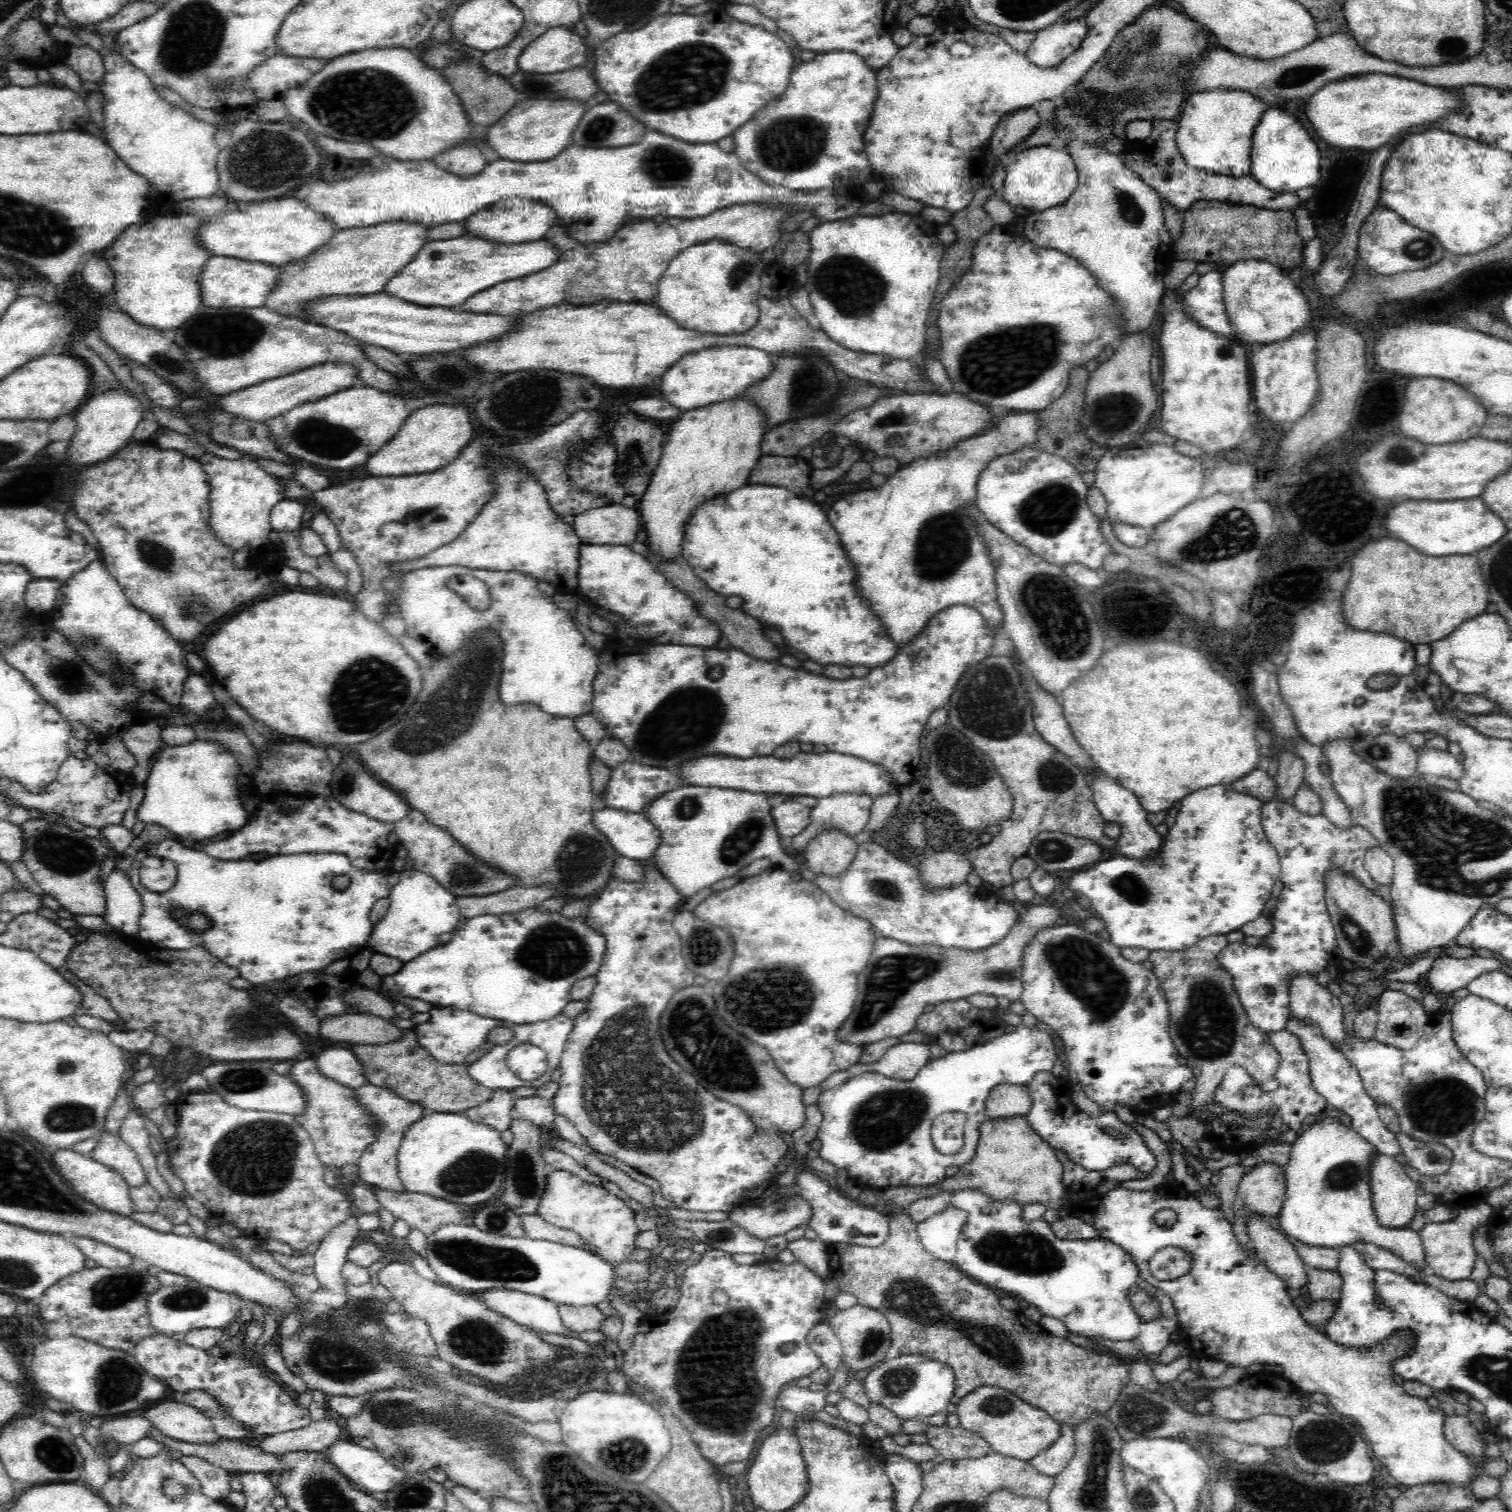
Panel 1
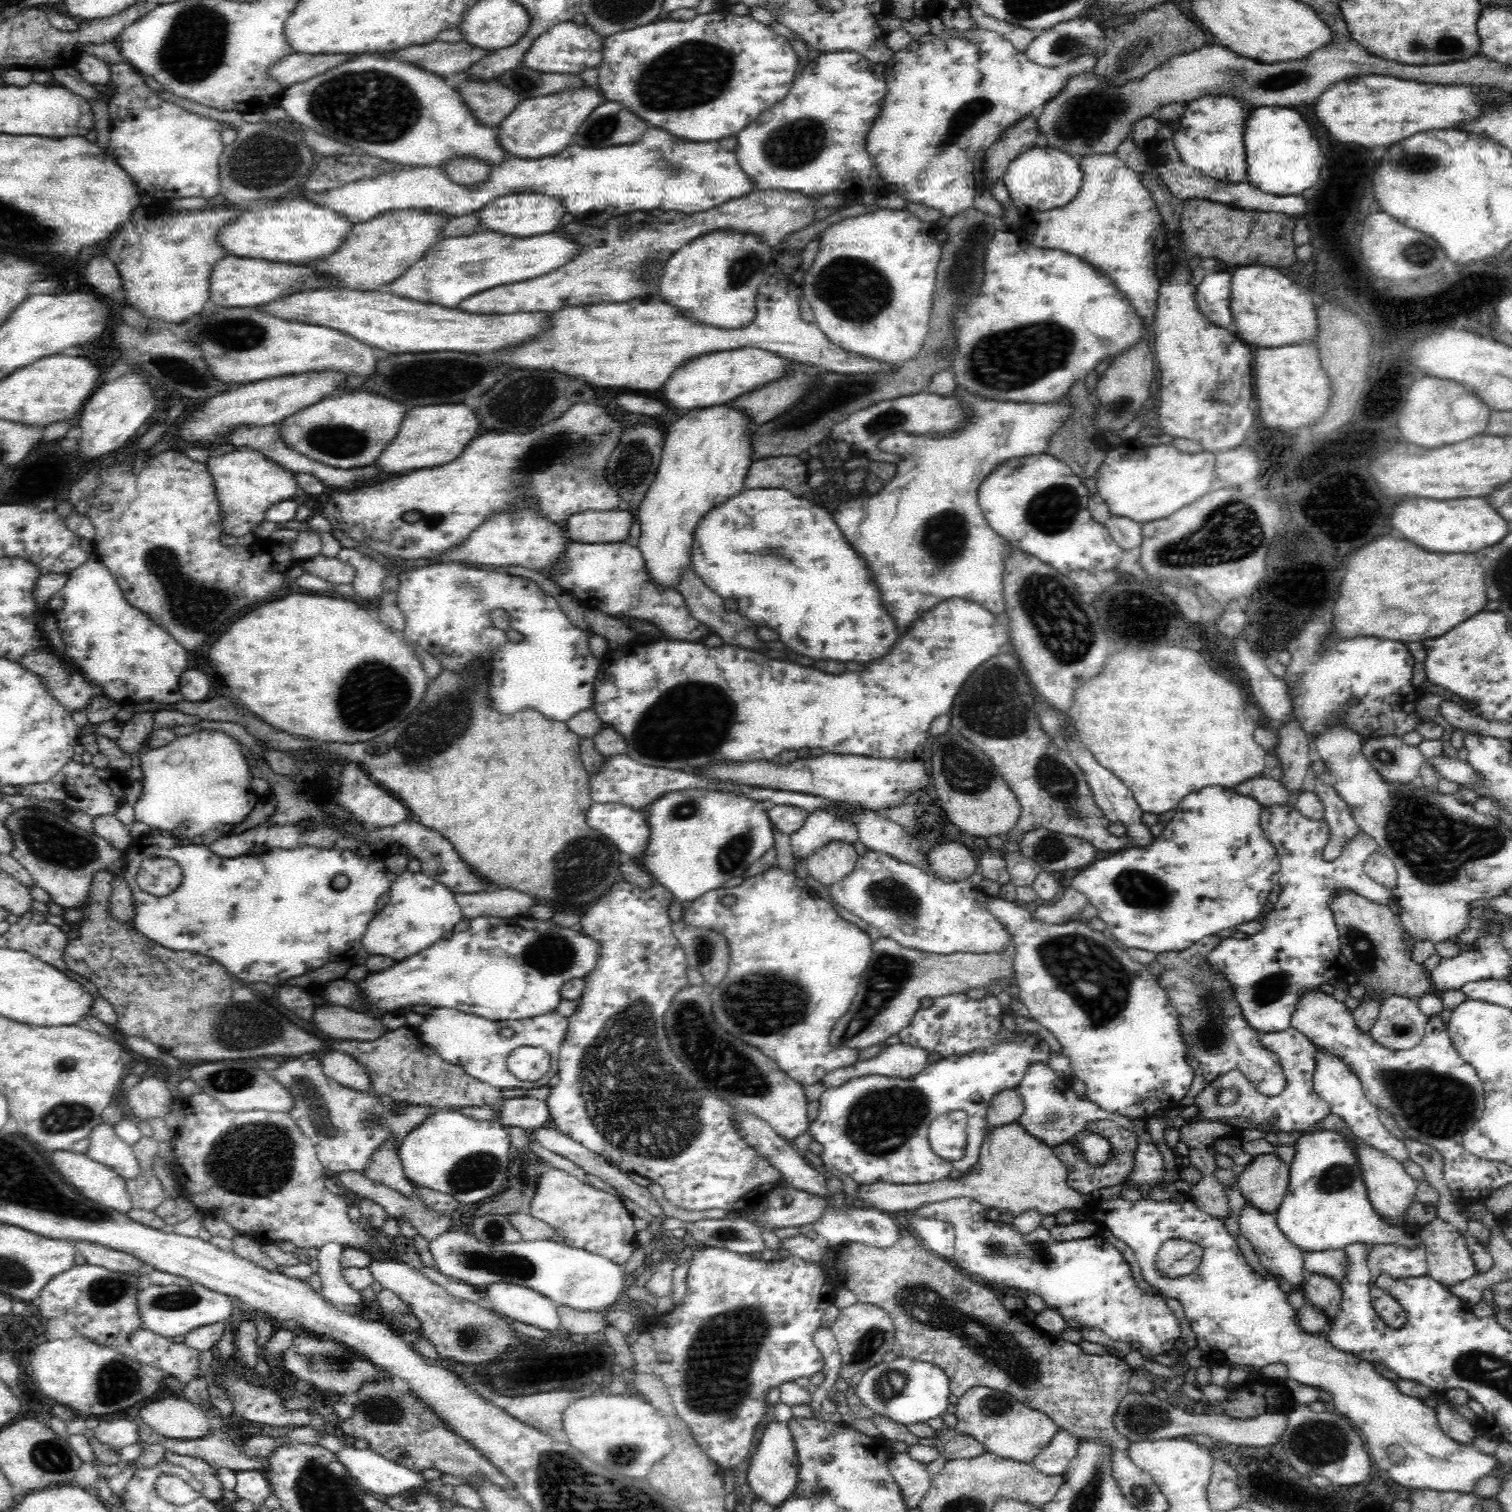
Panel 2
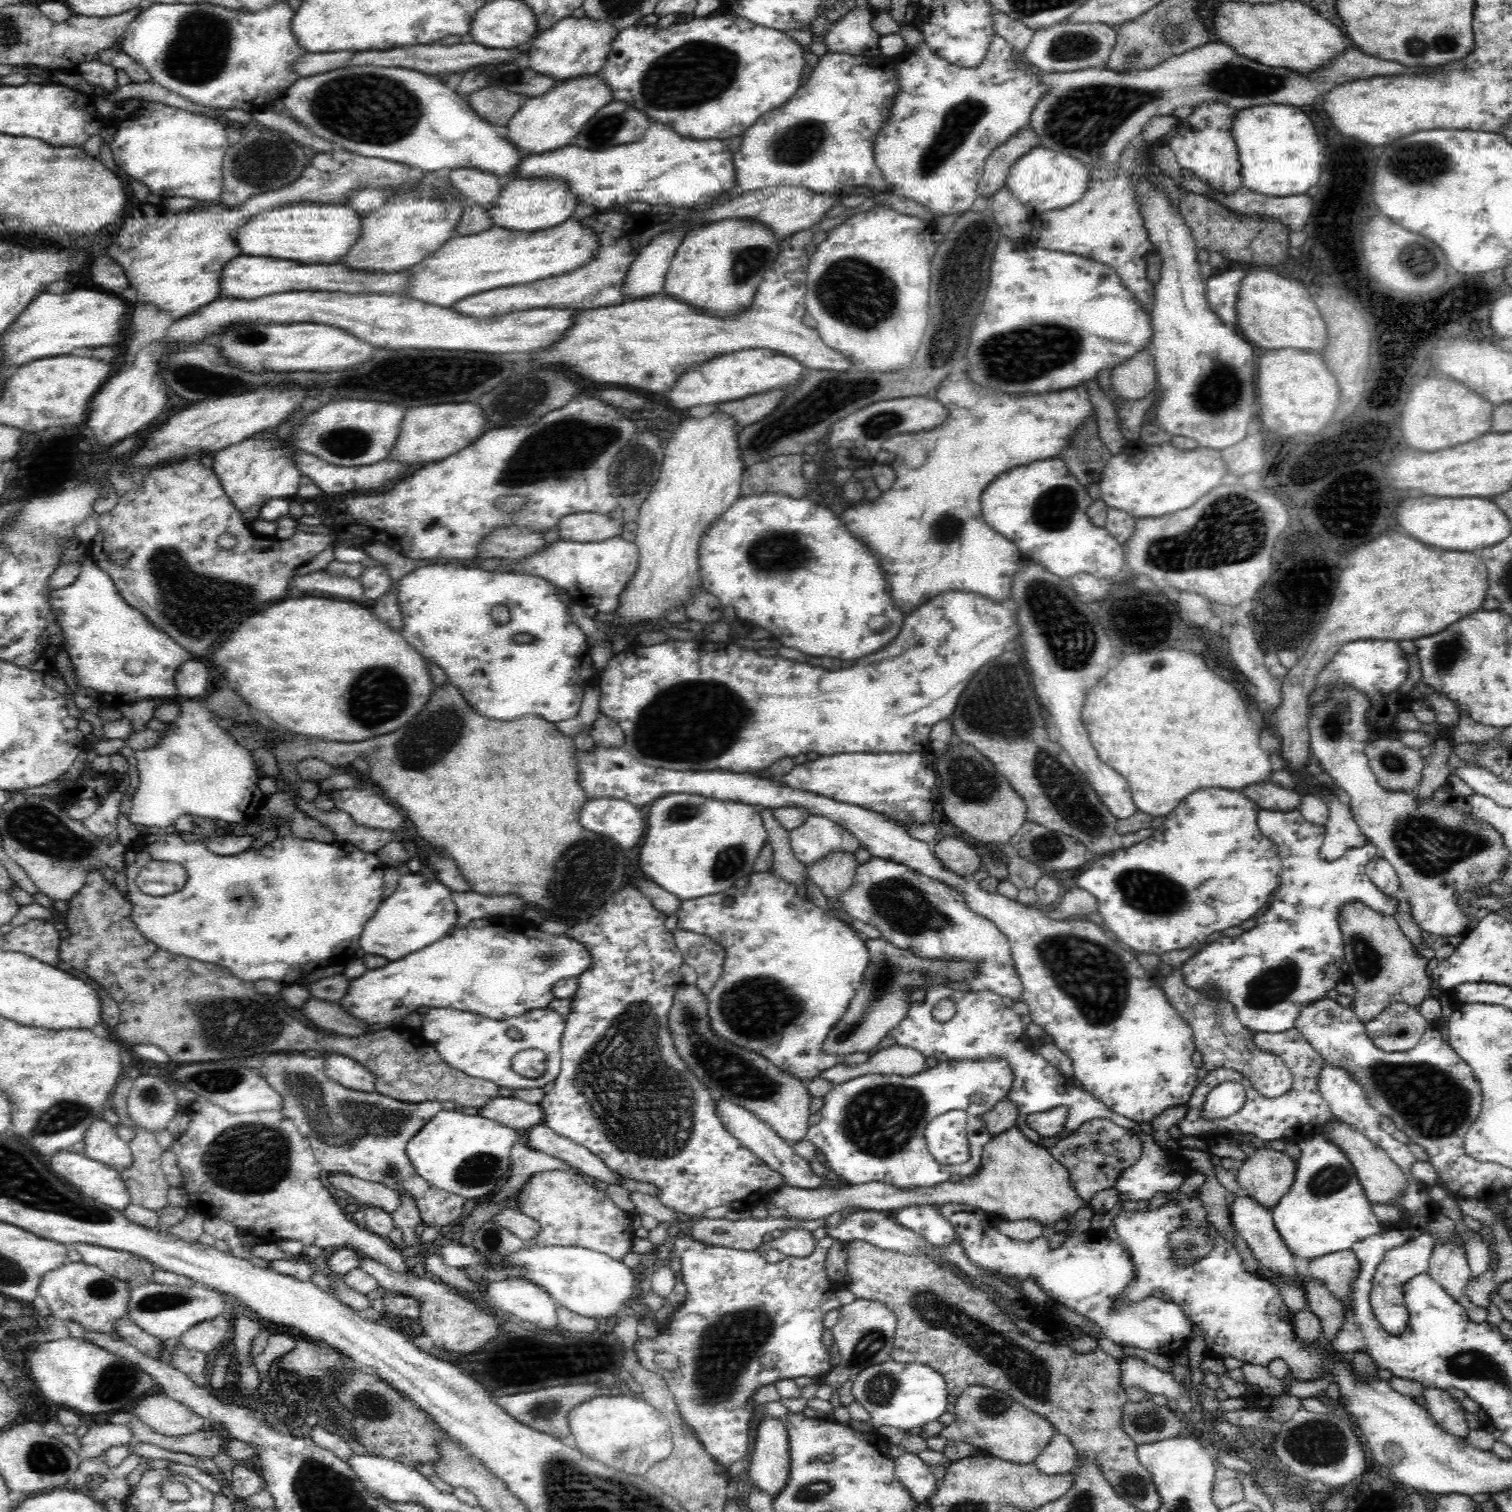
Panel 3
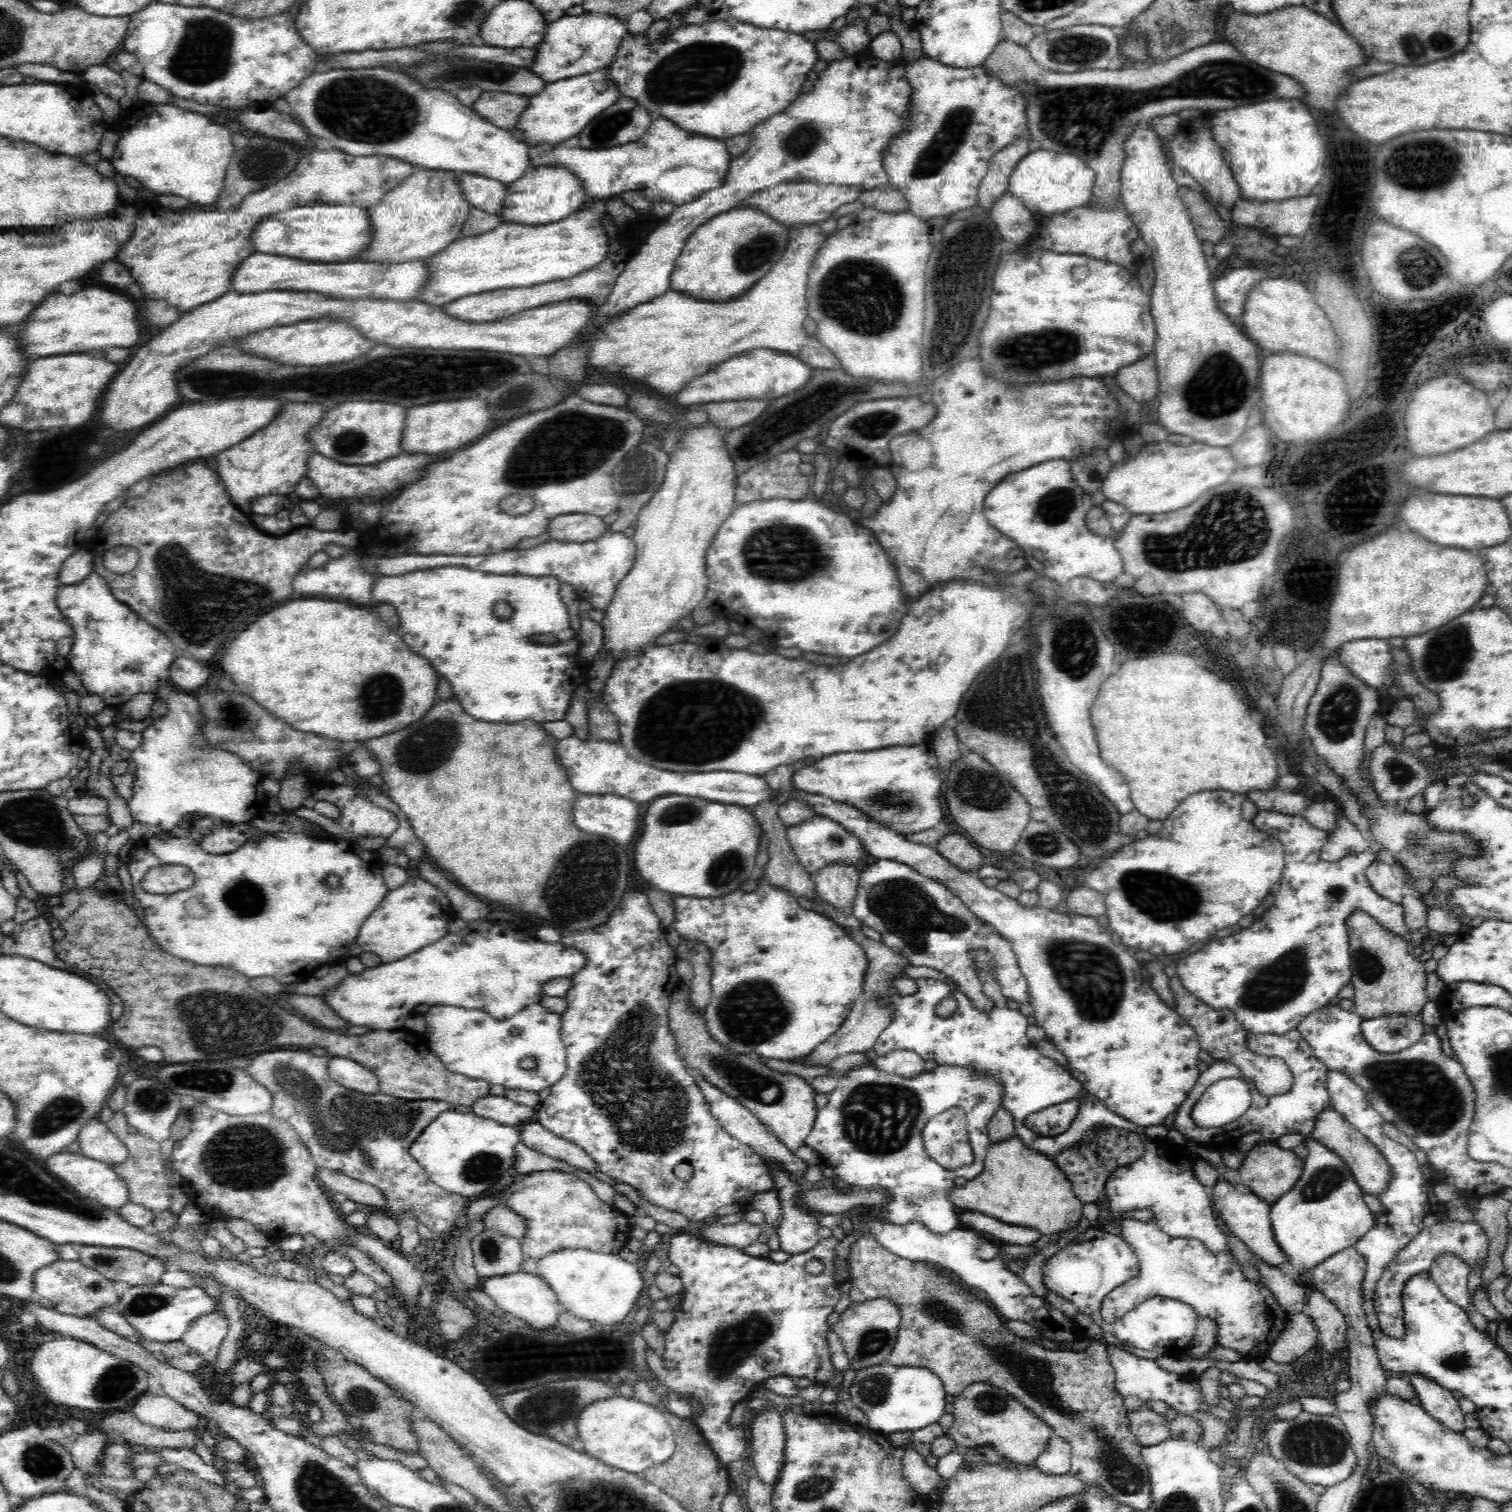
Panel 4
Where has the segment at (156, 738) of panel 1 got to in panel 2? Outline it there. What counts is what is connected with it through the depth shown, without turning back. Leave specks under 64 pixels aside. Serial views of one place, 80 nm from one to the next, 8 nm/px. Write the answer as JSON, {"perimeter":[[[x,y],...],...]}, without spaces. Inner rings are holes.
{"perimeter":[[[136,711],[125,722],[120,738],[114,740],[115,746],[124,752],[138,753],[147,749],[147,737],[155,728],[154,715],[150,711]]]}

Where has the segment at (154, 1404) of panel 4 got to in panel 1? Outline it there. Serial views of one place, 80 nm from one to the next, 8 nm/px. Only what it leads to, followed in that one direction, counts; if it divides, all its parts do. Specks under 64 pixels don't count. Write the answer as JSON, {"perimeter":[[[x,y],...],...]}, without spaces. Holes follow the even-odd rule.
{"perimeter":[[[179,1398],[164,1401],[143,1410],[143,1418],[169,1438],[195,1444],[217,1442],[213,1422]]]}

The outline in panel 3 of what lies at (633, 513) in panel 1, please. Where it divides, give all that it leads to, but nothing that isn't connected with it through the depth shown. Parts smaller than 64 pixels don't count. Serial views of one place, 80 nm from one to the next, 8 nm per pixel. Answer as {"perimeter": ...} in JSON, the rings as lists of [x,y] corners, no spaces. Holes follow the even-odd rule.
{"perimeter":[[[598,513],[568,514],[557,524],[560,539],[572,542],[602,542],[622,534],[620,521]]]}

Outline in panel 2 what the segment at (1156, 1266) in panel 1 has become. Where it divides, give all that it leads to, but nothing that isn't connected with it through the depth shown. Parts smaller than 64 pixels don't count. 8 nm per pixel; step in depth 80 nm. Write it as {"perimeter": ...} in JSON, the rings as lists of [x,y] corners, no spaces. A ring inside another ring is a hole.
{"perimeter":[[[1168,1238],[1156,1256],[1156,1268],[1168,1278],[1190,1274],[1203,1260],[1204,1248],[1184,1238]]]}

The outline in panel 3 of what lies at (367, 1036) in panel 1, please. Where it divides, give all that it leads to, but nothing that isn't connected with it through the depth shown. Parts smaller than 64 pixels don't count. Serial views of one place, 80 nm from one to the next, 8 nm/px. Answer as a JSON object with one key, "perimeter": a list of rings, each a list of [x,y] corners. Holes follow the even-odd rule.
{"perimeter":[[[310,996],[298,1009],[310,1022],[314,1022],[320,1029],[324,1028],[327,1032],[344,1036],[368,1034],[368,1023],[349,1016],[335,1002],[325,1002]]]}

